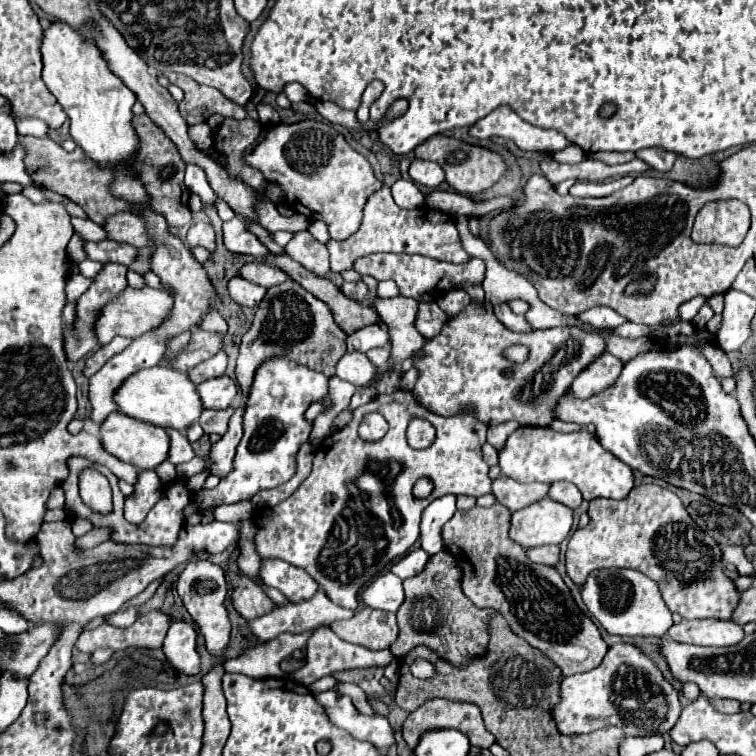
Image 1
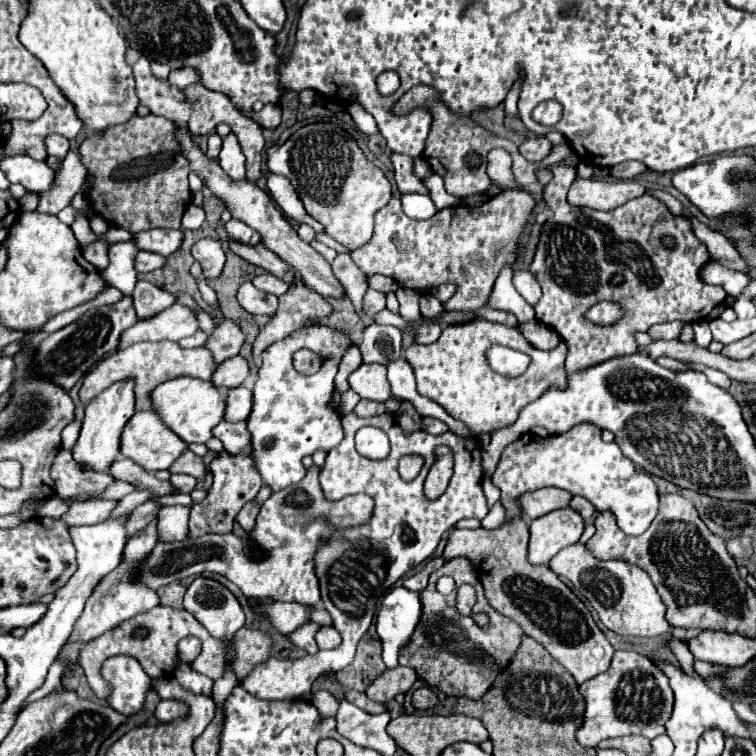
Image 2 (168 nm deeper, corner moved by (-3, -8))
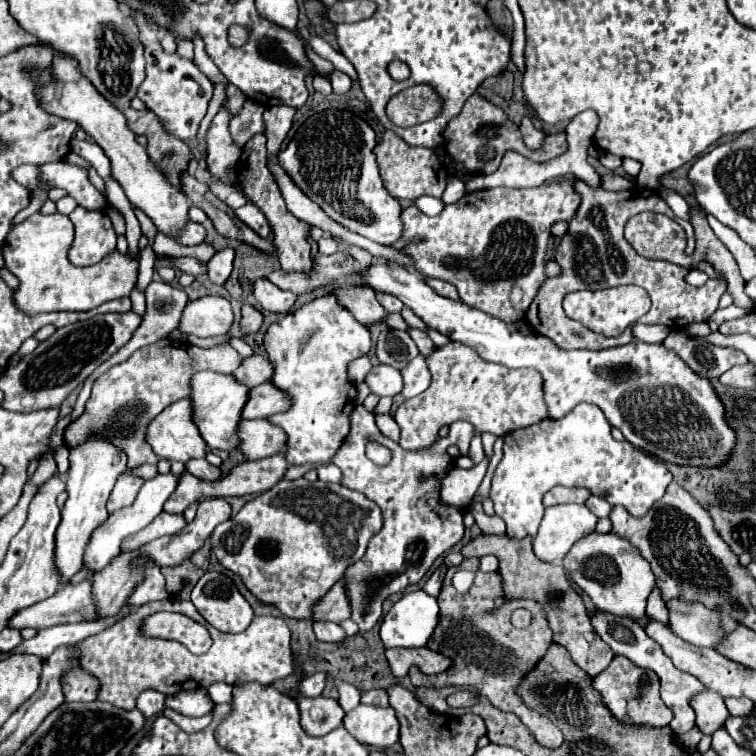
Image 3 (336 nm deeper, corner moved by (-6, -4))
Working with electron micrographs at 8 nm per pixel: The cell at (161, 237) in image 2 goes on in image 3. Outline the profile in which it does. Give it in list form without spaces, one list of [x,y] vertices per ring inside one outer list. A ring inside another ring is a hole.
[[[187,222],[175,240],[179,244],[185,244],[185,246],[195,246],[195,244],[201,244],[203,238],[205,238],[205,228],[201,224]]]

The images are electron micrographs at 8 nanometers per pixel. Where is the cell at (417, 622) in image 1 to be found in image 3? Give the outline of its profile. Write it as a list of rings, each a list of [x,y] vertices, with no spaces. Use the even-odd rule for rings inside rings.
[[[465,558],[459,566],[451,566],[445,574],[441,594],[437,596],[439,602],[439,632],[445,634],[447,630],[447,640],[441,640],[443,648],[447,648],[443,654],[451,658],[451,666],[441,672],[441,674],[423,674],[417,666],[411,666],[409,678],[413,686],[429,686],[429,688],[443,688],[443,686],[471,686],[475,692],[481,696],[487,696],[491,704],[503,712],[515,714],[535,736],[535,740],[545,746],[545,748],[559,748],[563,742],[561,730],[551,724],[545,716],[539,712],[527,708],[519,696],[517,696],[517,684],[521,676],[525,676],[537,660],[543,658],[545,650],[551,644],[551,630],[547,624],[547,618],[543,616],[543,610],[539,604],[531,600],[513,600],[503,604],[503,592],[501,592],[501,576],[497,572],[483,574],[479,572],[479,558]],[[455,570],[473,570],[475,572],[475,582],[469,588],[467,594],[457,594],[451,586],[451,578]],[[517,608],[525,608],[531,612],[533,622],[525,628],[519,630],[511,624],[511,614]],[[491,610],[497,610],[495,614],[489,614]]]

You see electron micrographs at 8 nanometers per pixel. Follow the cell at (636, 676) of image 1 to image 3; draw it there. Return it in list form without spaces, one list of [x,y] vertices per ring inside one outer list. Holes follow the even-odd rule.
[[[615,656],[605,672],[593,678],[593,688],[601,694],[603,704],[607,706],[611,716],[631,726],[649,724],[651,728],[663,728],[671,722],[671,710],[663,704],[659,696],[659,686],[659,676],[655,676],[653,670],[639,668],[637,664],[627,660],[627,656]]]

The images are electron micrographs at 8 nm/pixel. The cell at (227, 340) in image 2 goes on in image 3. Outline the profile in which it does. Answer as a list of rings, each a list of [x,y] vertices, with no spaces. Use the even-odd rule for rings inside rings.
[[[243,304],[243,308],[241,308],[241,322],[239,322],[241,332],[243,332],[245,336],[247,336],[247,334],[253,334],[253,332],[259,330],[261,322],[263,322],[261,312],[255,310],[255,308],[249,306],[249,304]]]

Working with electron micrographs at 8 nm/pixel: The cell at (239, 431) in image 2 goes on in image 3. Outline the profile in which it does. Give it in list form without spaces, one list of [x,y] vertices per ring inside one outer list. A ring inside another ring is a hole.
[[[241,420],[237,428],[239,452],[247,460],[259,460],[283,452],[287,436],[267,420]]]

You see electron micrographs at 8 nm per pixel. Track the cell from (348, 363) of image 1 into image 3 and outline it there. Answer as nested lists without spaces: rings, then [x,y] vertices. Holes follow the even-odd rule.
[[[387,364],[373,366],[371,372],[365,376],[365,384],[369,386],[371,394],[377,394],[377,396],[395,396],[403,388],[401,372]]]

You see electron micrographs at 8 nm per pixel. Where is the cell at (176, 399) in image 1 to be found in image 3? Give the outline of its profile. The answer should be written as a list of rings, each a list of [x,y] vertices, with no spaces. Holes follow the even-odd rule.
[[[195,372],[191,376],[191,394],[189,400],[193,404],[193,422],[199,428],[201,438],[211,450],[237,450],[237,436],[235,428],[239,424],[239,412],[247,400],[247,386],[239,384],[231,374],[217,374],[217,372]]]

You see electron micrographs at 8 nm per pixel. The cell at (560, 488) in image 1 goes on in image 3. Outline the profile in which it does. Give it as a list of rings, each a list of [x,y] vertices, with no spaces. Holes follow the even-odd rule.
[[[591,496],[591,498],[585,502],[585,506],[587,506],[597,518],[609,516],[609,512],[611,512],[611,508],[613,508],[613,506],[609,506],[603,498],[597,498],[597,496]]]

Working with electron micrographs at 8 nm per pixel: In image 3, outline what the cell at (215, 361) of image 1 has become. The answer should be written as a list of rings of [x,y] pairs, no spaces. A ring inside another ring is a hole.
[[[253,354],[249,358],[243,358],[241,366],[233,372],[233,376],[247,388],[253,388],[267,382],[271,378],[271,372],[273,372],[271,362],[265,356]]]

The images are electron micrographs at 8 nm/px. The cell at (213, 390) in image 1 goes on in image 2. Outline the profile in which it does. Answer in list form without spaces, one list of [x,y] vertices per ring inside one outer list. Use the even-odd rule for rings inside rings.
[[[244,386],[228,390],[228,404],[226,404],[224,418],[228,422],[240,422],[240,420],[248,420],[250,412],[252,412],[252,408],[250,408],[250,390],[244,388]]]

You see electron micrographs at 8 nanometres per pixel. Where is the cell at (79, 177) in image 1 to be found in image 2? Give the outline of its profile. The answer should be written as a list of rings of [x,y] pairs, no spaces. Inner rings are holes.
[[[132,116],[124,126],[90,134],[80,144],[82,164],[94,174],[88,204],[98,216],[134,234],[150,228],[180,228],[192,192],[188,188],[188,158],[182,154],[174,130],[174,122],[162,116]]]

